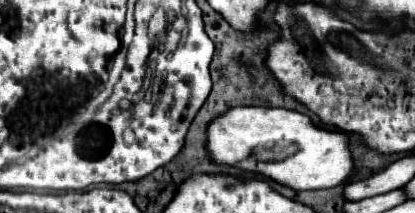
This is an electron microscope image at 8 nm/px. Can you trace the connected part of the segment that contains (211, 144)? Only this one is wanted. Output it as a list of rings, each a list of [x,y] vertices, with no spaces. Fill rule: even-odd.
[[[234,107],[218,115],[206,129],[206,155],[212,163],[260,173],[294,191],[336,187],[352,171],[344,133],[318,129],[298,111],[270,107]]]

